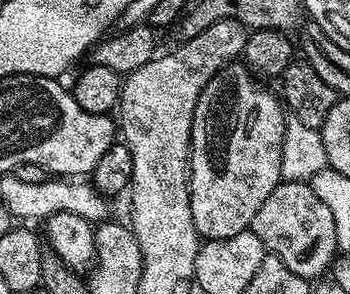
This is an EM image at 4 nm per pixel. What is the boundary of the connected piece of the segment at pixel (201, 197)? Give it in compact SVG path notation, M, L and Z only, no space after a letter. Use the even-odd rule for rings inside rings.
M228 66L222 68L218 74L201 90L197 98L197 106L193 114L193 126L191 127L191 167L189 169L189 187L191 189L191 209L193 210L193 226L197 226L197 234L203 240L220 240L221 238L233 238L233 234L241 234L250 229L253 218L257 218L257 210L261 210L265 198L273 194L273 190L283 180L281 172L282 142L285 140L285 130L288 117L285 115L284 105L280 97L275 96L266 88L260 77L252 74L246 67Z

